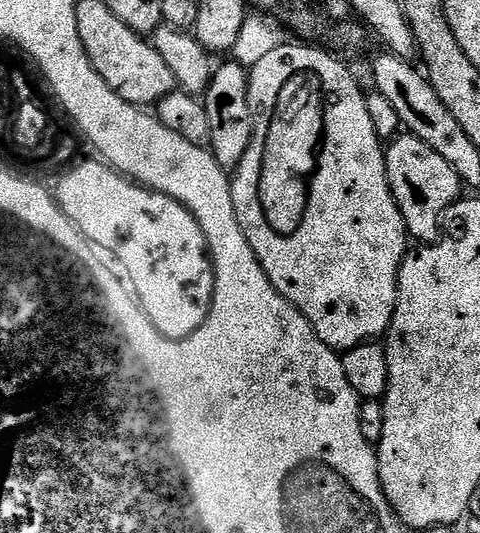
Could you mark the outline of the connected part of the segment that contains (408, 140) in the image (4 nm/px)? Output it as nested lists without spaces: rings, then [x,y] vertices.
[[[401,134],[387,145],[384,153],[390,190],[400,207],[404,225],[409,237],[421,245],[434,244],[441,239],[440,223],[445,223],[446,213],[451,204],[461,199],[462,181],[460,175],[438,154],[430,150],[422,138]]]

